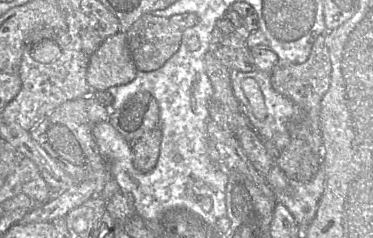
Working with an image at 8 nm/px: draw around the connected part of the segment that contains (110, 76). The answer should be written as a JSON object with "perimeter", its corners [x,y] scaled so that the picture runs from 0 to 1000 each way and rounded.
{"perimeter":[[[319,130],[292,151],[244,235],[233,345],[249,382],[287,382],[298,366],[349,349],[367,307],[340,147]]]}

